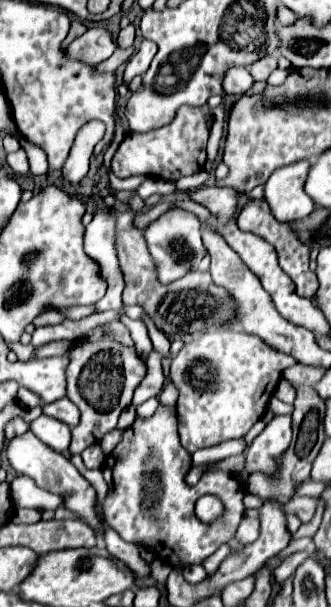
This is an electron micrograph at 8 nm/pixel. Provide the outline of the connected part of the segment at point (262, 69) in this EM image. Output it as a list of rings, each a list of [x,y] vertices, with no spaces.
[[[268,55],[268,57],[260,59],[260,61],[256,61],[256,63],[250,67],[250,73],[252,73],[252,77],[254,77],[256,81],[266,81],[274,69],[278,69],[278,59],[272,57],[272,55]]]

